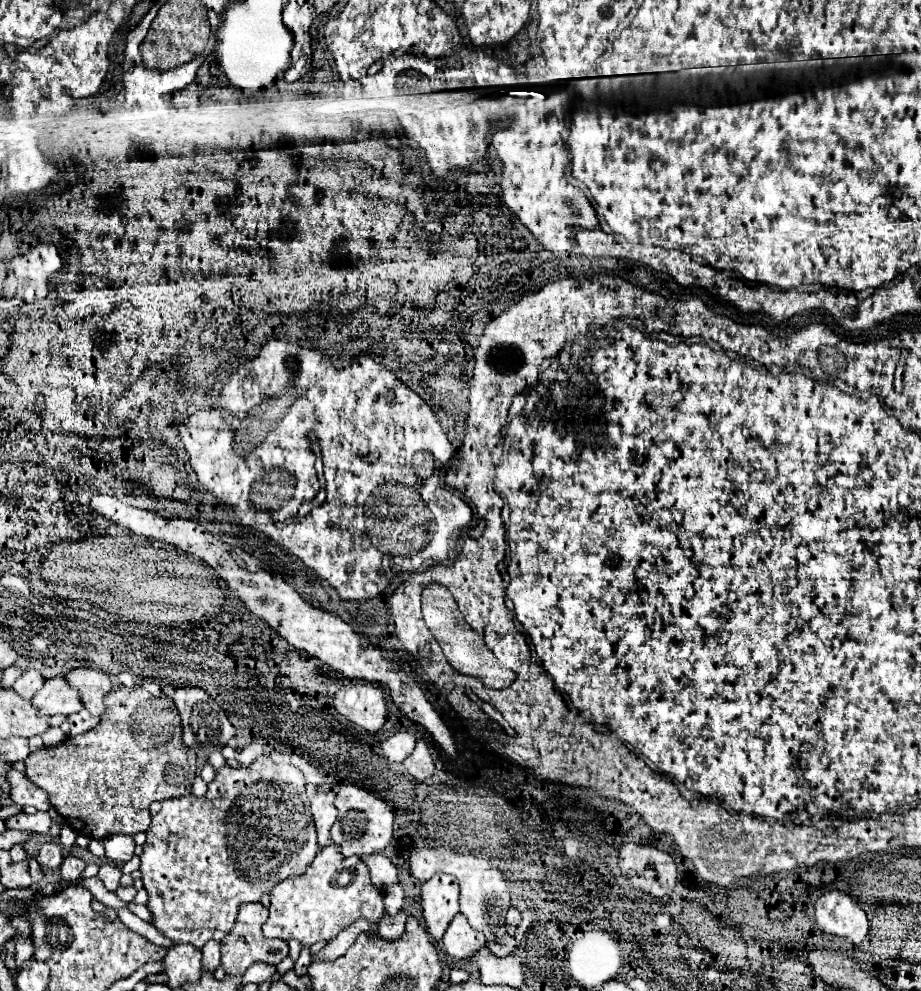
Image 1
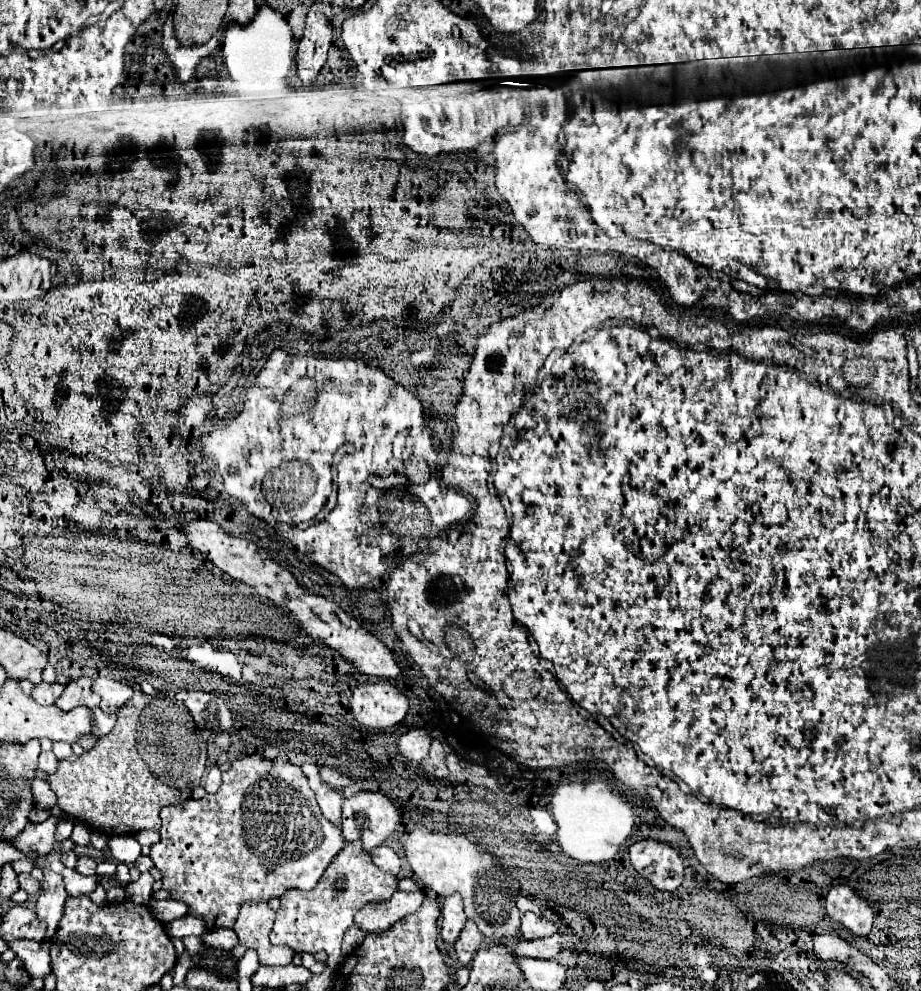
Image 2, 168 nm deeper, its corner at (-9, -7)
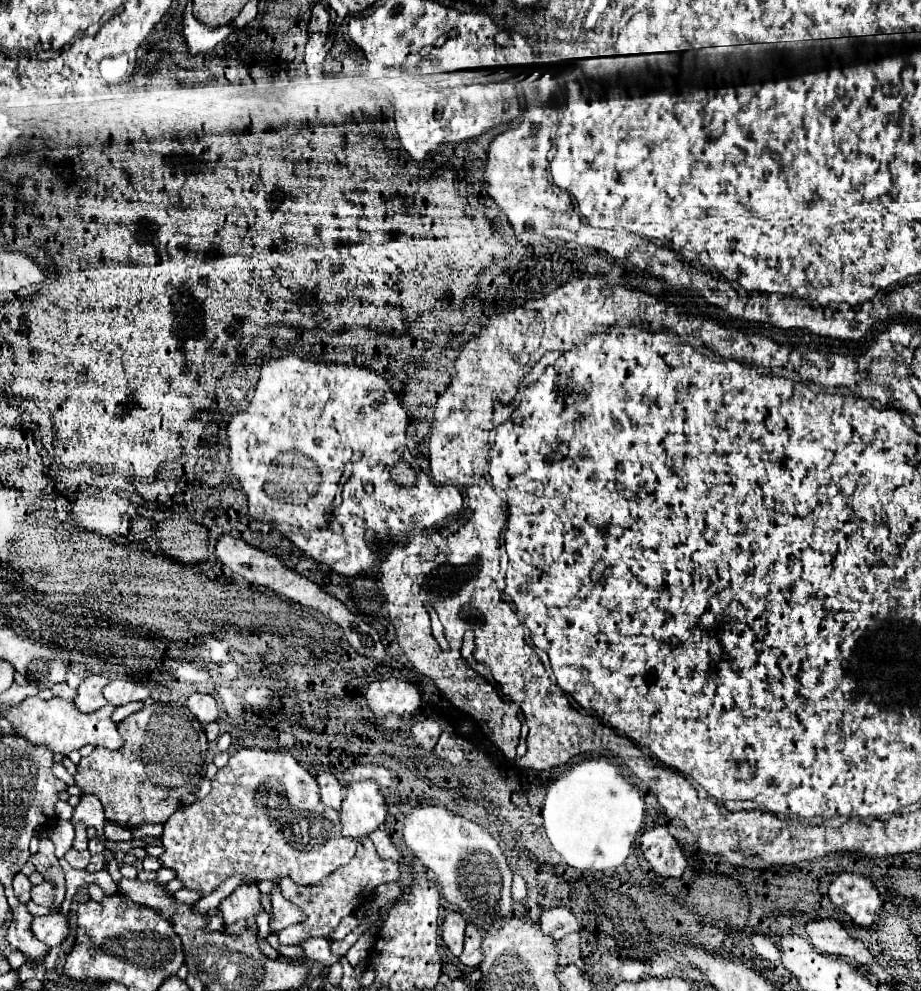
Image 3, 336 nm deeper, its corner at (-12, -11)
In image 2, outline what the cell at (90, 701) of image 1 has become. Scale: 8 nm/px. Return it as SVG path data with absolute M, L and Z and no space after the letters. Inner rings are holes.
M97 677L93 683L93 691L97 691L101 695L101 709L105 713L121 709L133 697L131 685L125 685L111 677Z

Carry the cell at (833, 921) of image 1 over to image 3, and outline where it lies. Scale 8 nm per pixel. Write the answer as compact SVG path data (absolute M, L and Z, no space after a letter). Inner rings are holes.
M840 873L832 881L828 895L832 903L860 927L870 927L882 905L872 881L856 873Z

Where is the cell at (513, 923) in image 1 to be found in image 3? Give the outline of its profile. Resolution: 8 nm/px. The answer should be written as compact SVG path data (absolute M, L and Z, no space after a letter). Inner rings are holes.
M556 907L556 909L550 909L546 911L542 917L540 917L540 929L550 935L552 939L560 941L564 935L568 933L574 933L580 929L576 917L564 909L564 907Z

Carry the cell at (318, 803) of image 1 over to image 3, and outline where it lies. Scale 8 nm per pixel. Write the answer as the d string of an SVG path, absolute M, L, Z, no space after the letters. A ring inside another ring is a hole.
M320 773L316 777L316 781L318 781L318 787L320 787L322 803L338 811L340 803L342 803L342 785L340 785L340 781L332 773Z

